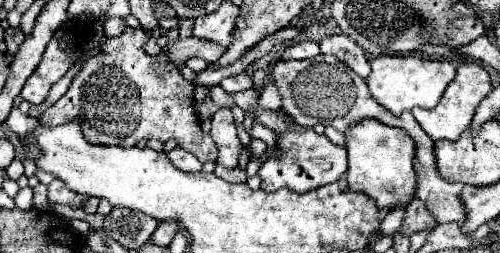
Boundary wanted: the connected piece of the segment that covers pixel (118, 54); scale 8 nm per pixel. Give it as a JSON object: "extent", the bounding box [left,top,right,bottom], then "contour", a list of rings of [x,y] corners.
{"extent":[40,28,218,164],"contour":[[[126,28],[116,38],[104,38],[100,54],[92,56],[80,72],[74,76],[68,92],[40,116],[42,126],[60,126],[72,120],[78,120],[82,126],[82,134],[90,144],[114,144],[114,146],[136,146],[140,140],[158,140],[168,142],[176,140],[180,148],[194,154],[202,164],[215,161],[218,150],[214,148],[214,140],[202,132],[200,120],[194,112],[194,84],[174,68],[168,58],[160,52],[156,56],[148,56],[144,52],[144,44],[148,34],[142,28]]]}

